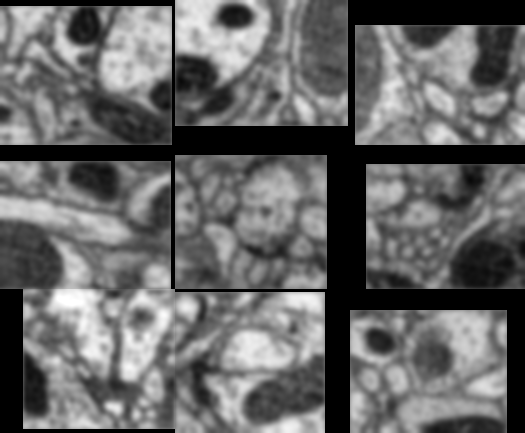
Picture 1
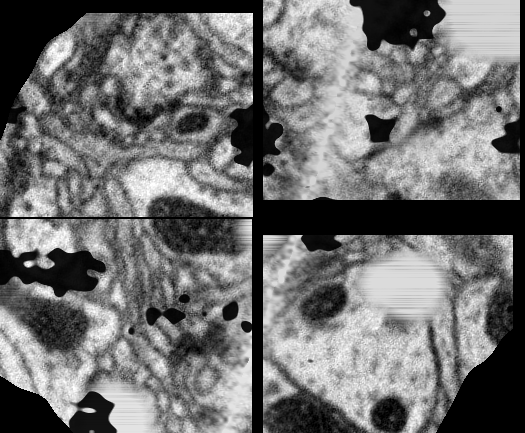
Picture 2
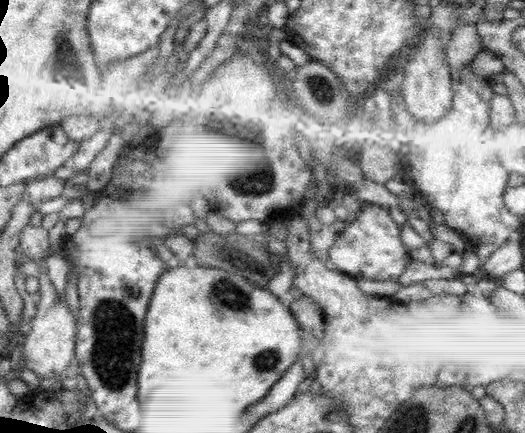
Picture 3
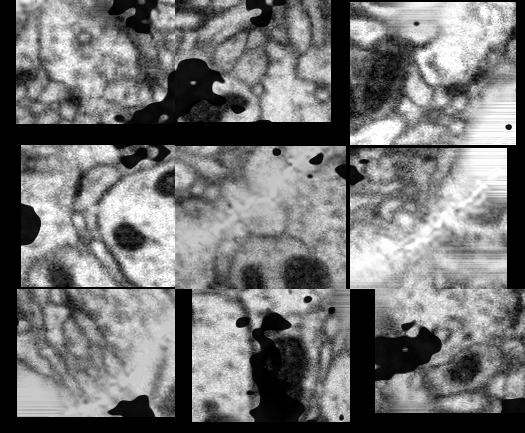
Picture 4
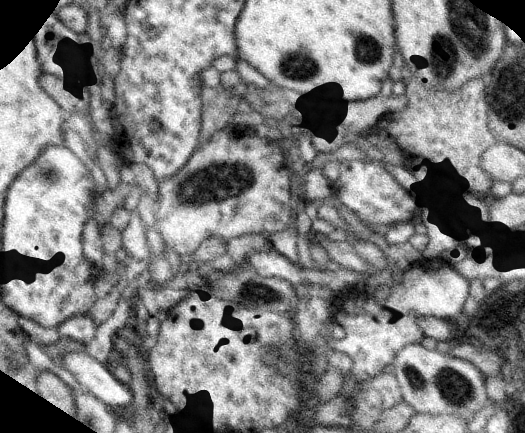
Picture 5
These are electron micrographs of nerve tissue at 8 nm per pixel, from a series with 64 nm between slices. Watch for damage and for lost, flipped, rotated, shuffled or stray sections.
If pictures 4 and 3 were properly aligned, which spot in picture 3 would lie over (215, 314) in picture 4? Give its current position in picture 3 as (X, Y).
(189, 288)

